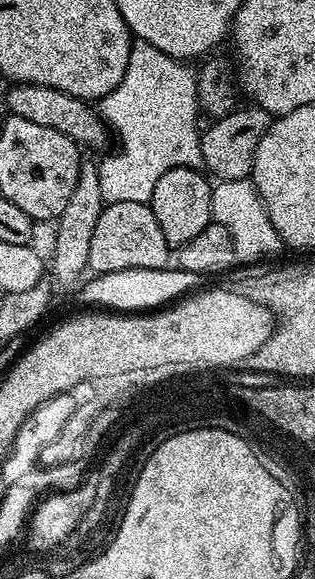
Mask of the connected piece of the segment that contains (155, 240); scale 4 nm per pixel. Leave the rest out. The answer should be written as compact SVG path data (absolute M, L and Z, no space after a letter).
M108 203L95 223L87 259L88 272L93 275L129 268L163 269L170 264L171 246L163 239L163 231L148 203Z

